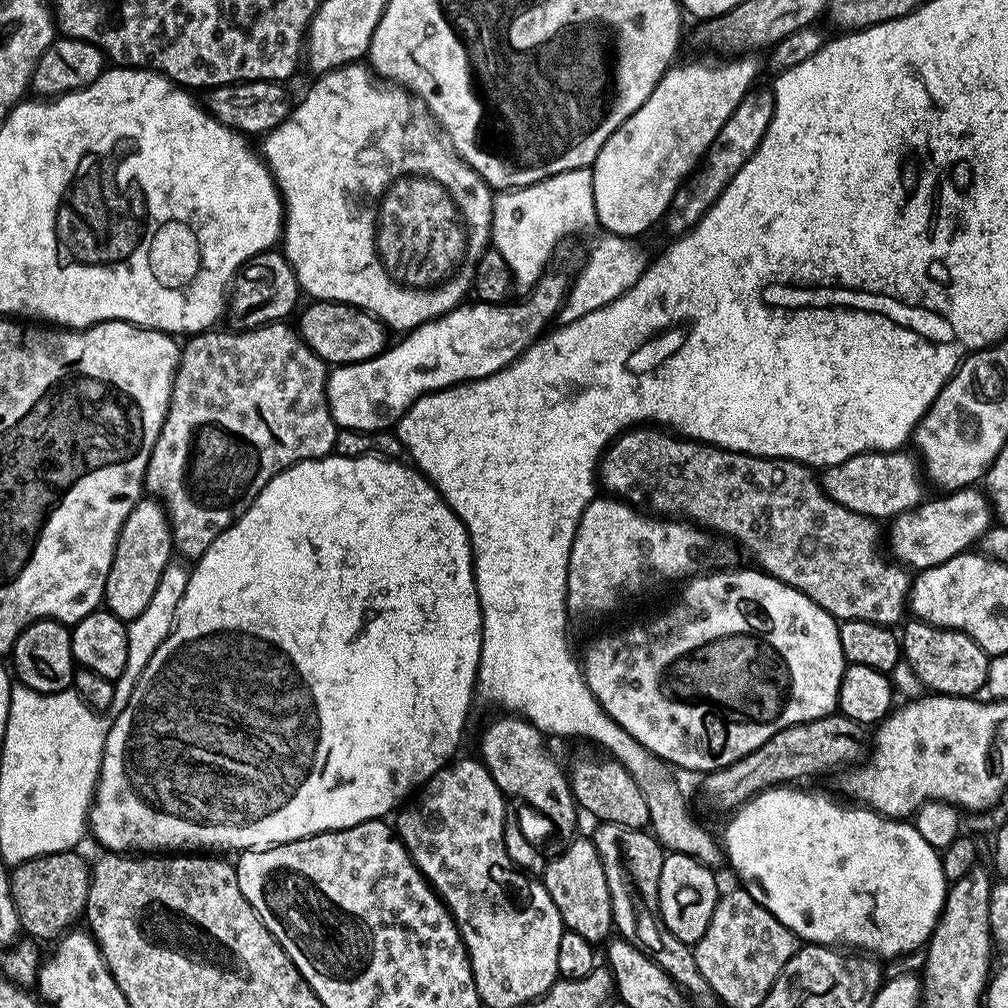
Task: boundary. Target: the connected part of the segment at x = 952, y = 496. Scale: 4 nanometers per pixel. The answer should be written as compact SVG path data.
M969 486L949 491L947 494L940 494L937 500L925 499L911 512L901 512L899 516L891 521L892 529L887 529L886 540L892 543L891 555L899 563L912 570L923 570L933 568L950 558L959 556L962 552L967 552L979 541L980 537L993 527L994 513L990 507L990 501L983 491L979 492L979 487Z

